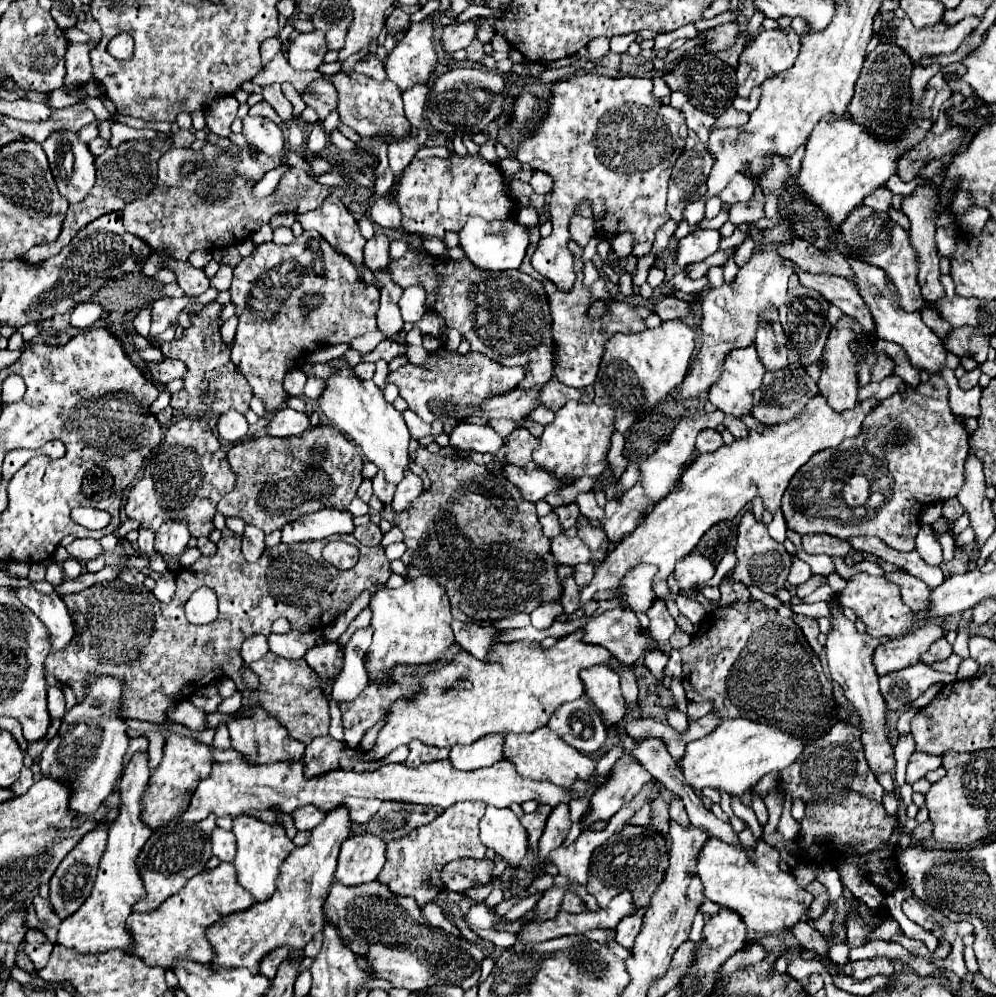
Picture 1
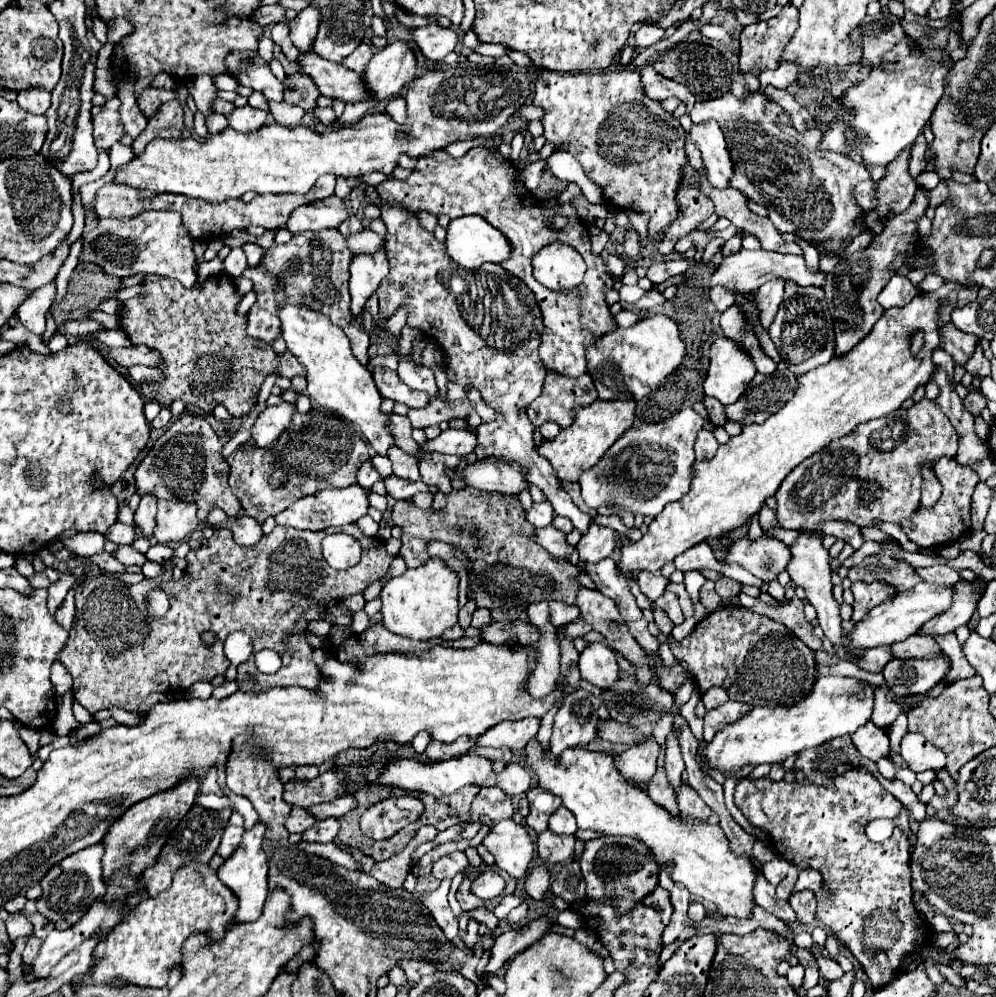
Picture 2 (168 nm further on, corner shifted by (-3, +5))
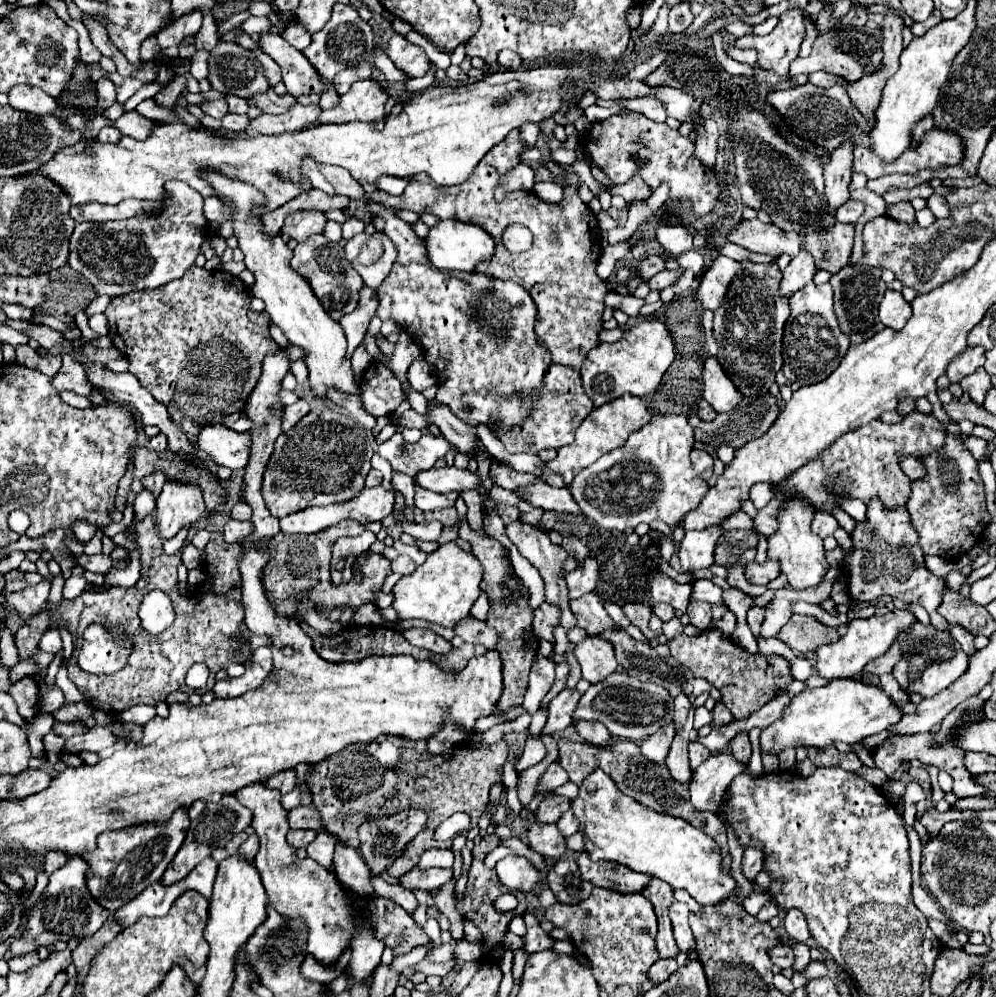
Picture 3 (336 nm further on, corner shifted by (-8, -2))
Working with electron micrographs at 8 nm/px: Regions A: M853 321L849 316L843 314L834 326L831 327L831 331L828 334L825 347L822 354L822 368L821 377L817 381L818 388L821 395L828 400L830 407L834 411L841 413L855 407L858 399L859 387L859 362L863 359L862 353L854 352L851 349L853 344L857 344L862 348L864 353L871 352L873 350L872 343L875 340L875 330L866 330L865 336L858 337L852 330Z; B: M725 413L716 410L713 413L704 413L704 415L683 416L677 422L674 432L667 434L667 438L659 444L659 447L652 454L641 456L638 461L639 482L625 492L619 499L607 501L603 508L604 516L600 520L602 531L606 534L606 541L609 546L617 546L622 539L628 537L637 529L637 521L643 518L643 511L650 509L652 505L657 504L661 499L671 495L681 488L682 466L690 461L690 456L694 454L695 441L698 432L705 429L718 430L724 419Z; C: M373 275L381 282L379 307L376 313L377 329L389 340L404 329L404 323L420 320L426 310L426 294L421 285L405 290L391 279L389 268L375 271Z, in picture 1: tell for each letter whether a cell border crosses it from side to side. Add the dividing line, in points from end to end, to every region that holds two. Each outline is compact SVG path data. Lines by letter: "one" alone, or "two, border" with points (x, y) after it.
A: one
B: two, border (640, 481), (643, 494), (652, 504)
C: two, border (403, 290), (398, 299), (398, 308), (401, 318), (405, 322)

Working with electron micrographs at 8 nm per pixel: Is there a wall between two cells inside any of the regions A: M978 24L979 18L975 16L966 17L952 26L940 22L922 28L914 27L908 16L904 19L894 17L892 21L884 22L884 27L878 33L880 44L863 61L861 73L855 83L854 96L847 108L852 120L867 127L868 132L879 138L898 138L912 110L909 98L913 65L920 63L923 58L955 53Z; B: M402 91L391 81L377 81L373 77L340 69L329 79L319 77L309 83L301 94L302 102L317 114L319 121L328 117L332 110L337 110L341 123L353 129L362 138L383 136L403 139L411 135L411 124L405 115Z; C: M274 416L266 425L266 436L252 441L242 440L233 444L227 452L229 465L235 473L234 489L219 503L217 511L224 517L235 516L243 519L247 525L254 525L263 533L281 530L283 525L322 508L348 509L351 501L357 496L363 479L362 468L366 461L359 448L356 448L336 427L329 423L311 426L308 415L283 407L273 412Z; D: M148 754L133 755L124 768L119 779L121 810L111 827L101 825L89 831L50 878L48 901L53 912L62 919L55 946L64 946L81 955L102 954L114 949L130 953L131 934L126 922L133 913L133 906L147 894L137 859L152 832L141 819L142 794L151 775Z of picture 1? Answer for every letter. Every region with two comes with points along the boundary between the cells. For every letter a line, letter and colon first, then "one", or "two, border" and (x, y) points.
A: two, border (880, 44), (888, 43), (897, 46), (913, 64)
B: two, border (327, 79), (336, 91), (337, 109)
C: two, border (311, 427), (304, 429), (297, 435), (266, 437)
D: two, border (108, 829), (105, 847), (99, 859), (97, 873), (89, 894), (74, 912), (62, 920)

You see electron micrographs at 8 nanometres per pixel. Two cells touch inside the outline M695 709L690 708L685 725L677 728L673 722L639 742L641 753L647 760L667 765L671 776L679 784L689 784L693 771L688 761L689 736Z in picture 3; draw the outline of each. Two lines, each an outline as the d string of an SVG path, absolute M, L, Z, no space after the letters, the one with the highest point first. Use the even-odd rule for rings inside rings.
M690 708L687 713L685 725L678 729L676 736L672 740L670 752L666 756L665 765L670 770L671 776L679 784L689 784L693 771L688 761L689 736L692 731L695 709Z
M673 722L658 729L653 735L639 742L641 753L647 757L647 760L656 761L656 763L665 762L676 732L678 732L678 728Z

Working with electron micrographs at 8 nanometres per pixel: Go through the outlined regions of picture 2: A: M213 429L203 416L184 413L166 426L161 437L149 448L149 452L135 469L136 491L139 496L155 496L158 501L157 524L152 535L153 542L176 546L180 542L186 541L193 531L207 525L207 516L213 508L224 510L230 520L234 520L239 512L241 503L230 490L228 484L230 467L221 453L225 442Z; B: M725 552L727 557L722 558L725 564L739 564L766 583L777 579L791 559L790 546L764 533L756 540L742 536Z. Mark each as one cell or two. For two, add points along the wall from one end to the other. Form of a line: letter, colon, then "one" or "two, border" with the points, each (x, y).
A: two, border (158, 501), (166, 499), (192, 502), (196, 506), (196, 517), (201, 526)
B: one

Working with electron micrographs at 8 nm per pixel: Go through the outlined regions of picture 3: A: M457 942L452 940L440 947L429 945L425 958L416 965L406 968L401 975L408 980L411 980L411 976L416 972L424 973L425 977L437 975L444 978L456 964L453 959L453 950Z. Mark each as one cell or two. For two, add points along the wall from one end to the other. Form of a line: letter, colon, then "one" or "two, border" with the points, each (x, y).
A: two, border (425, 958), (435, 961), (446, 961), (452, 958)

